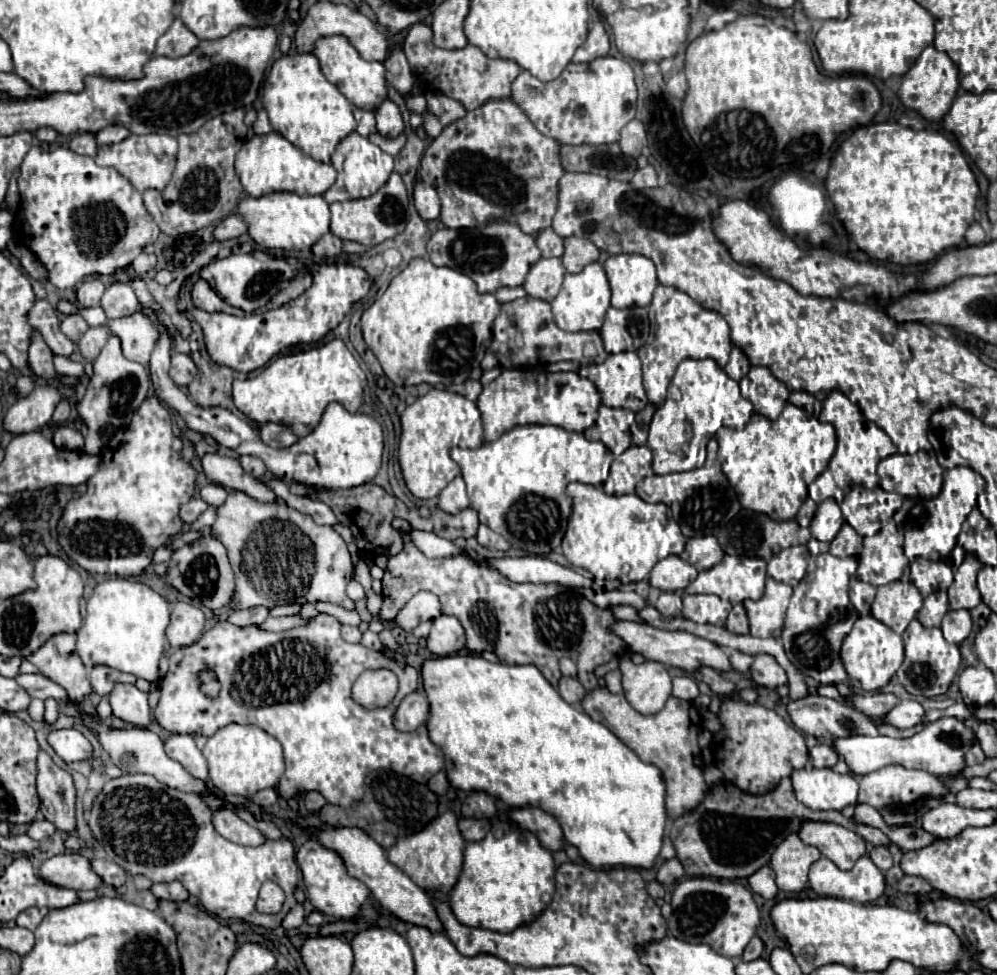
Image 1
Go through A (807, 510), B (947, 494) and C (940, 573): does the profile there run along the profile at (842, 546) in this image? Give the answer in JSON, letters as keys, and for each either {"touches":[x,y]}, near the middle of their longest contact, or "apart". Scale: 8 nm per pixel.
{"A":"apart","B":"apart","C":"apart"}

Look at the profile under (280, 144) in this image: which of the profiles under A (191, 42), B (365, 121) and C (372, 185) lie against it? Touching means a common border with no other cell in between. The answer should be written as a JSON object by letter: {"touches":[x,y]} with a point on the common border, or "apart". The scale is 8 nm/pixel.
{"A":"apart","B":"apart","C":{"touches":[336,177]}}

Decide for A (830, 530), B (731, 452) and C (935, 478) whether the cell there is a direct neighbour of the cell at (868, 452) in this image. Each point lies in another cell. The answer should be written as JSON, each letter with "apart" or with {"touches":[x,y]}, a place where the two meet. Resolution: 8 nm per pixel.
{"A":{"touches":[830,497]},"B":{"touches":[835,442]},"C":{"touches":[877,467]}}

